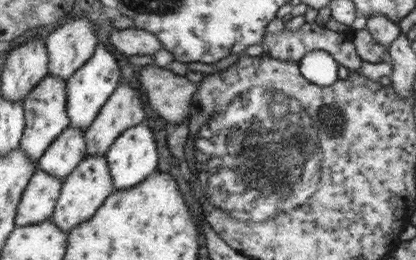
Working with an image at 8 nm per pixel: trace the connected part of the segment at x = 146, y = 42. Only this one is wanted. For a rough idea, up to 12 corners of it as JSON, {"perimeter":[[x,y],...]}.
{"perimeter":[[113,30],[110,41],[126,56],[164,49],[150,30]]}

